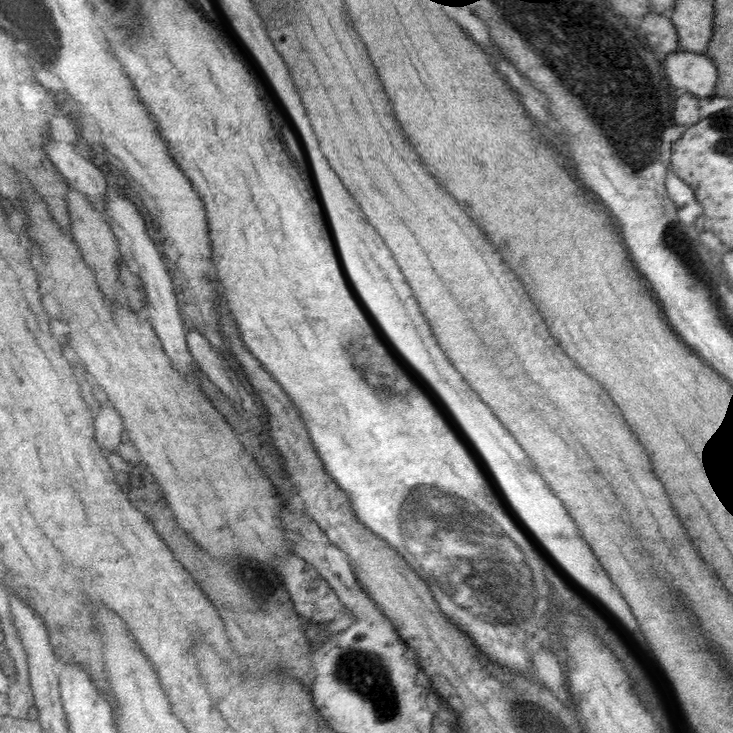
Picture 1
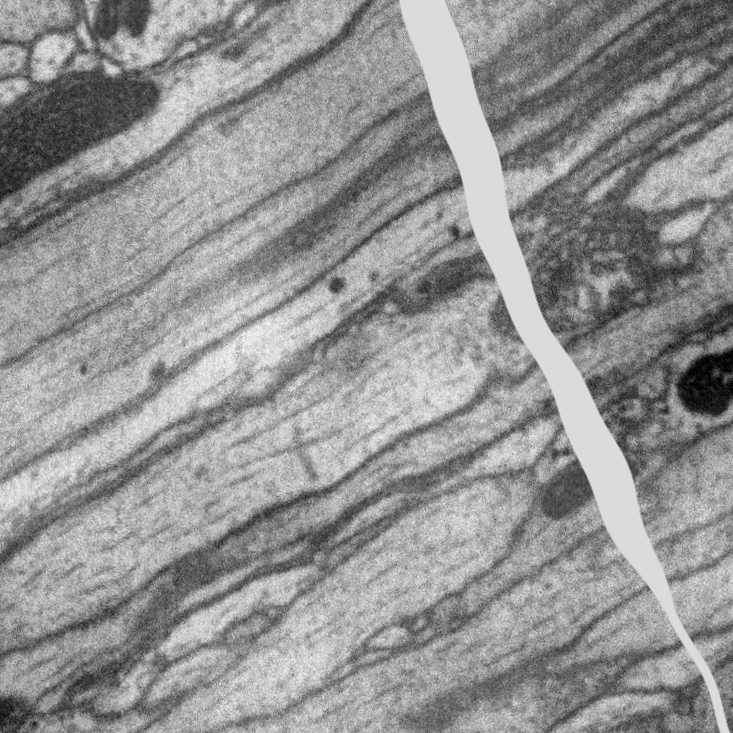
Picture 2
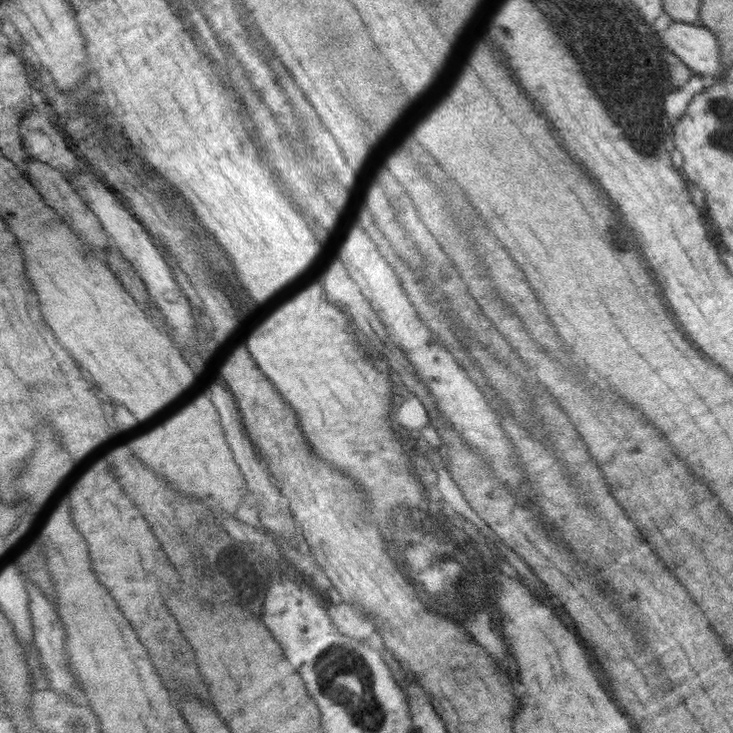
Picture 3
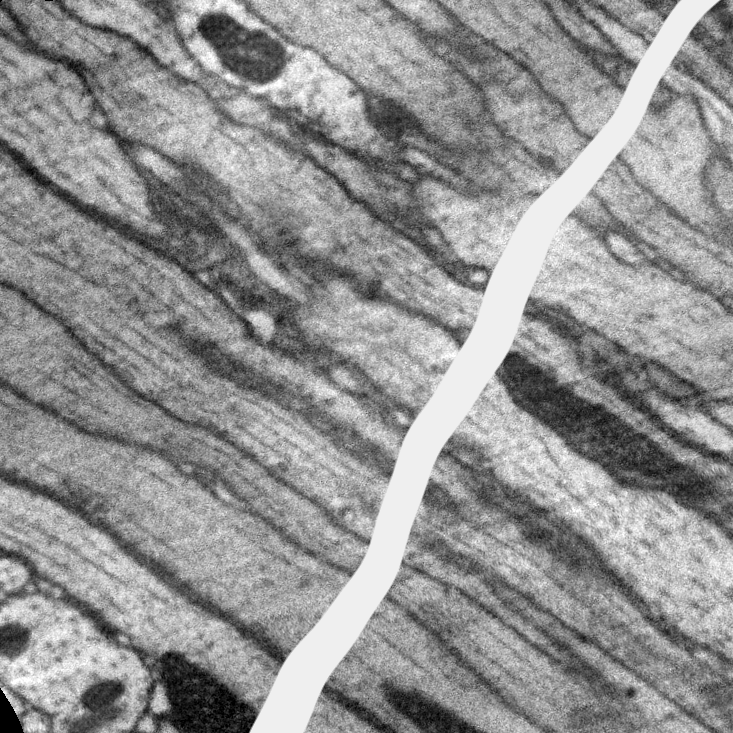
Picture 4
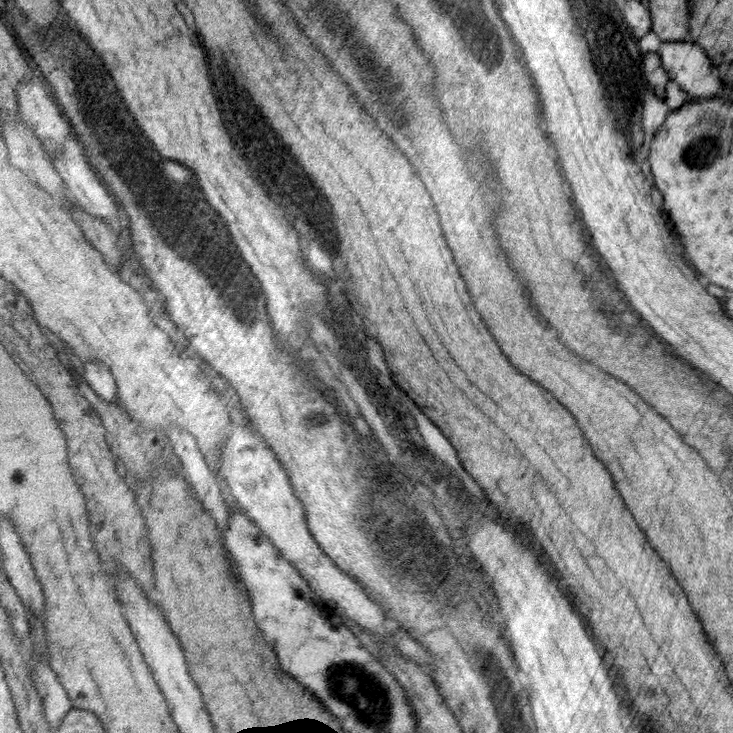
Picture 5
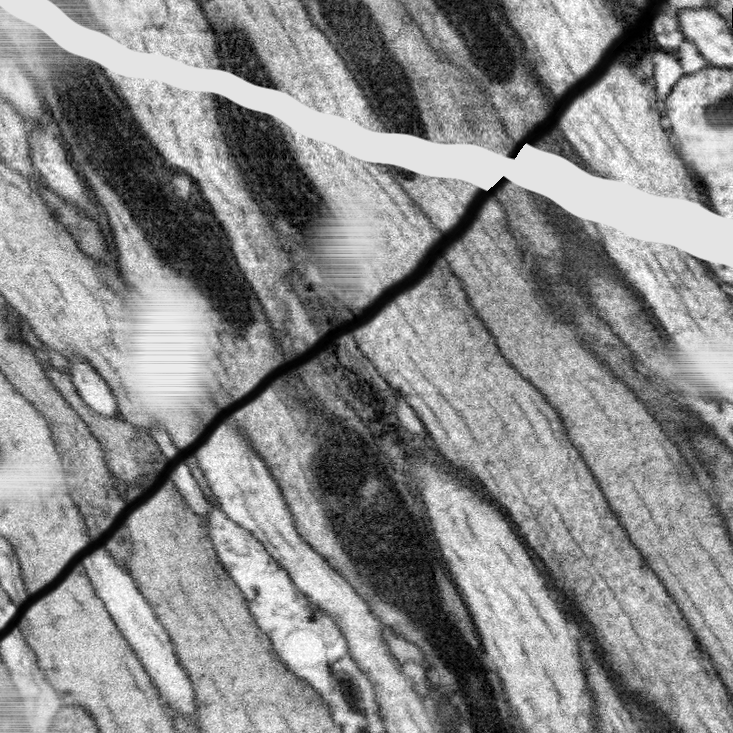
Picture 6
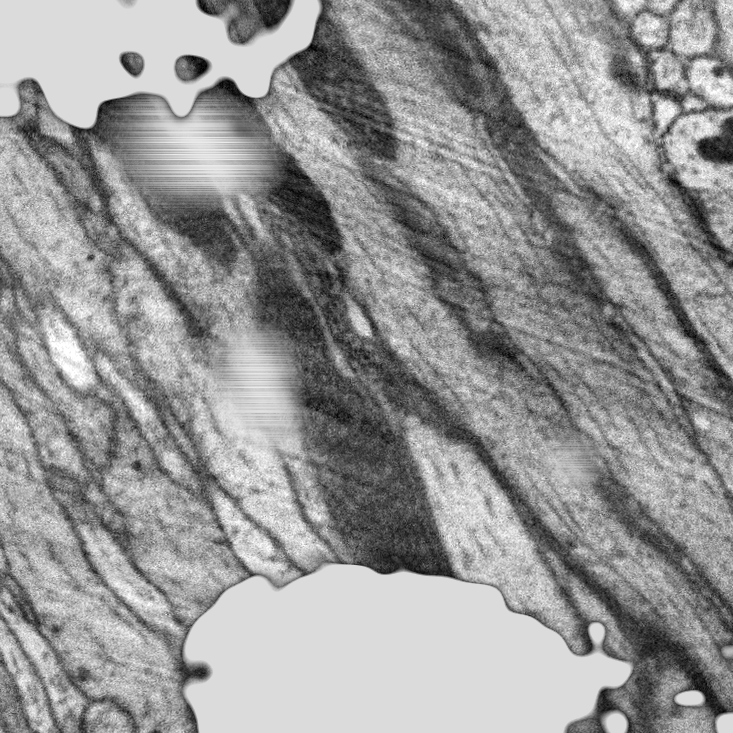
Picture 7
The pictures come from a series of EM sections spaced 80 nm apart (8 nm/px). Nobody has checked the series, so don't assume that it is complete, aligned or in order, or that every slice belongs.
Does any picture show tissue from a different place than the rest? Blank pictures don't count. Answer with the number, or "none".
none

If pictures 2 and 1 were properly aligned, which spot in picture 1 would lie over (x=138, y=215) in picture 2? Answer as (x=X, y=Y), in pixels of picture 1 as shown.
(x=500, y=156)

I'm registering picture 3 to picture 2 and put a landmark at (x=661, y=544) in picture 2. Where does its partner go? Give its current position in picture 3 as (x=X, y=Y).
(x=185, y=644)

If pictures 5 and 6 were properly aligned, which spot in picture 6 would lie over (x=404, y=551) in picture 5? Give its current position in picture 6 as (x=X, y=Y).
(x=379, y=540)

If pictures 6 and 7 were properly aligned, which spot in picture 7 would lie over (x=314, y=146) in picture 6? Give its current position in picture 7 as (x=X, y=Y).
(x=288, y=128)

